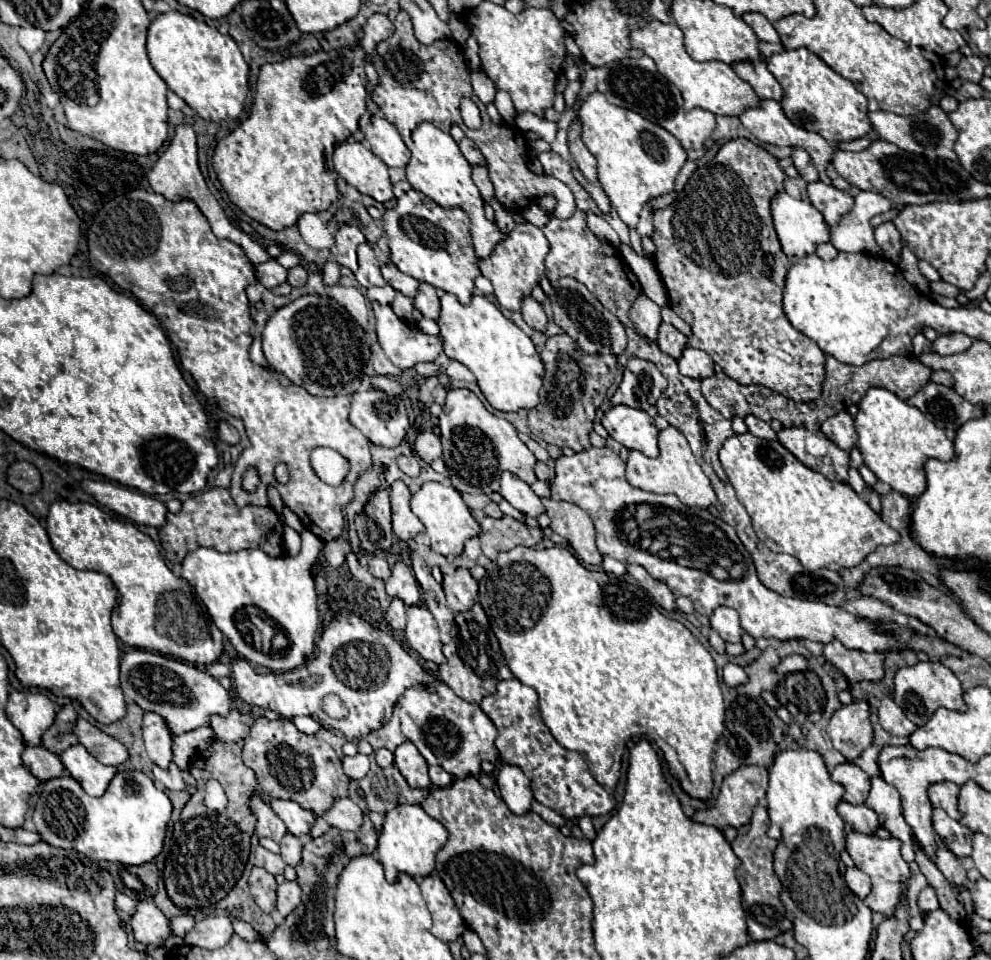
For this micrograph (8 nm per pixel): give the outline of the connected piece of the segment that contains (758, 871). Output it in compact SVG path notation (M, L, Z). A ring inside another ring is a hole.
M761 802L755 806L749 832L737 836L731 844L735 856L741 860L741 866L737 868L737 882L741 884L743 910L747 916L747 930L751 940L773 940L777 934L791 930L791 922L785 918L785 908L779 900L781 882L773 870L773 850L777 842L767 836L767 826L767 808Z

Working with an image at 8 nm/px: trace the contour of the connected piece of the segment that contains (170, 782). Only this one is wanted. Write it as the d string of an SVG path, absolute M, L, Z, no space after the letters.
M171 762L167 770L161 770L159 766L153 766L153 776L157 782L161 782L167 790L185 790L185 782L181 778L181 770Z

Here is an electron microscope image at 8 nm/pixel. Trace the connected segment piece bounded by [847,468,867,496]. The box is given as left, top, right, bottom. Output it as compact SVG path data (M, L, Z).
M849 468L849 486L857 492L857 494L861 494L863 496L863 492L865 492L865 488L867 488L867 484L863 482L863 478L861 478L861 474L855 470L855 468Z

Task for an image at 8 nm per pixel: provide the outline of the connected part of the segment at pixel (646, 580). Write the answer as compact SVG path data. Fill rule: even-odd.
M629 564L627 566L627 572L653 596L653 600L665 608L667 612L673 612L677 606L675 606L675 596L671 594L671 590L667 588L667 584L663 584L661 580L655 580L643 566L639 564Z

